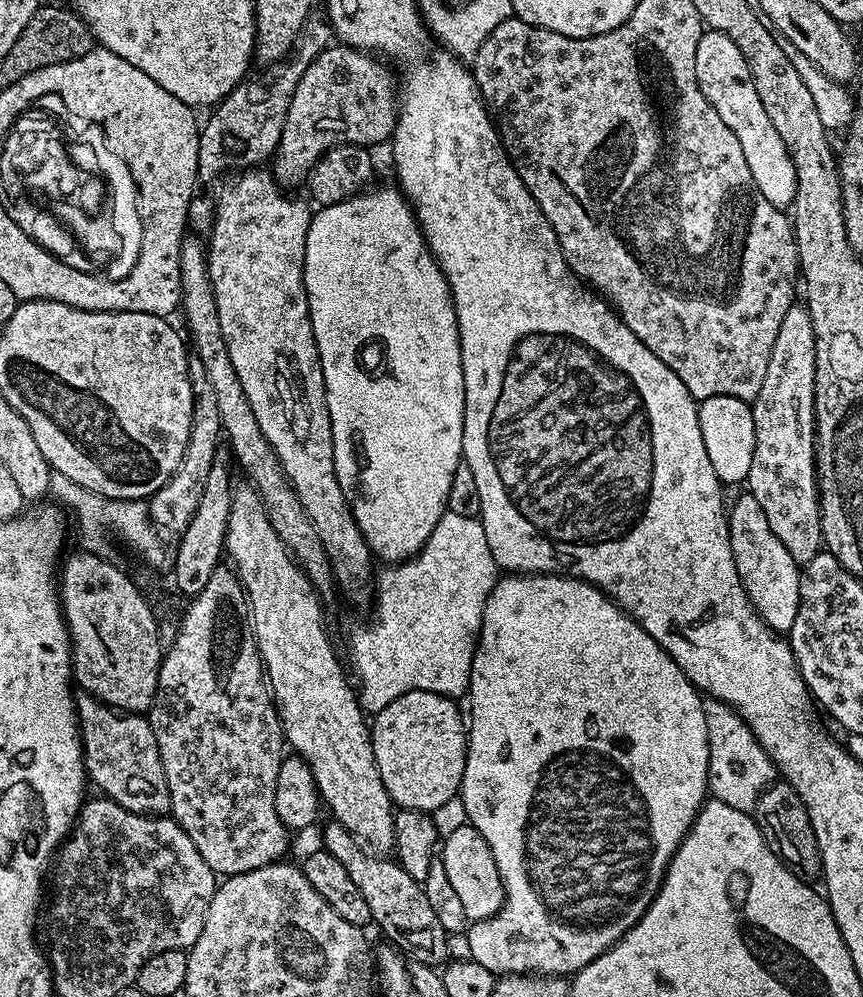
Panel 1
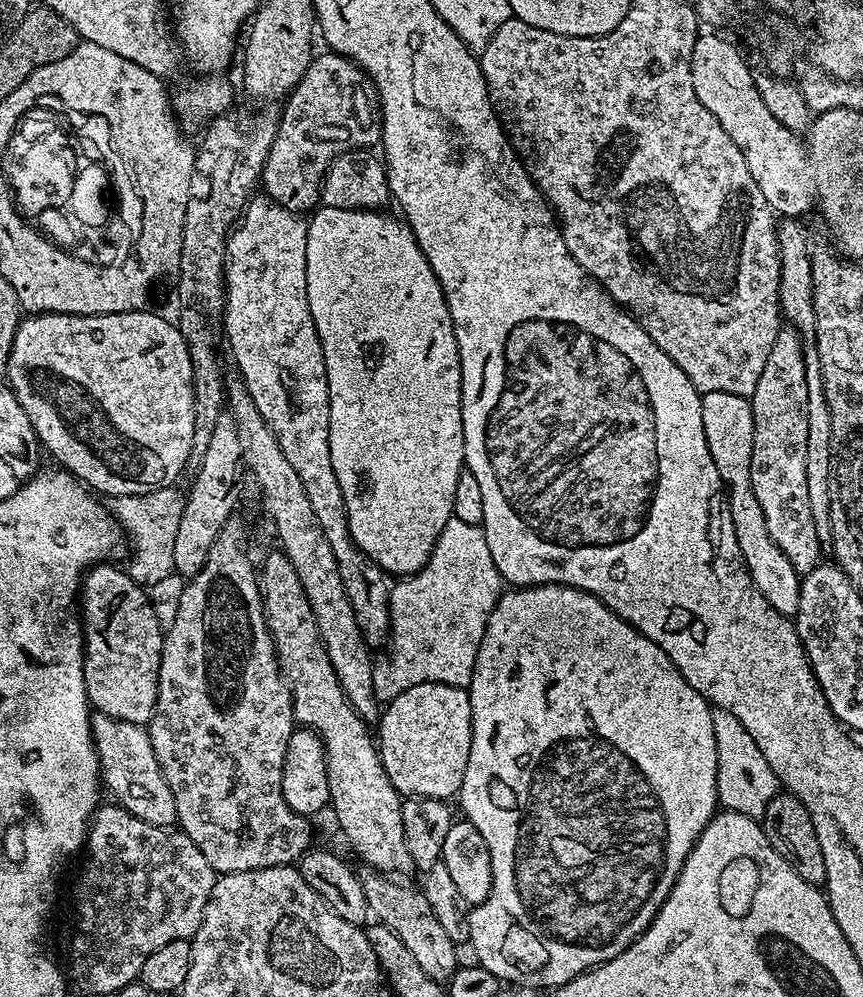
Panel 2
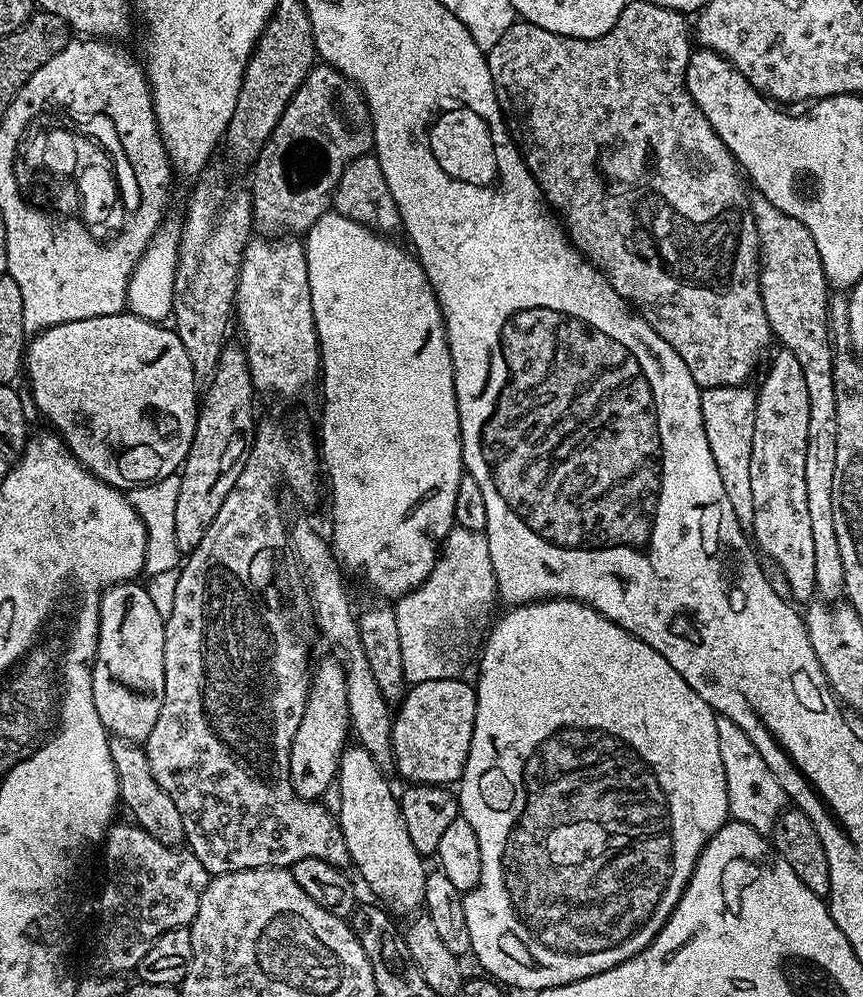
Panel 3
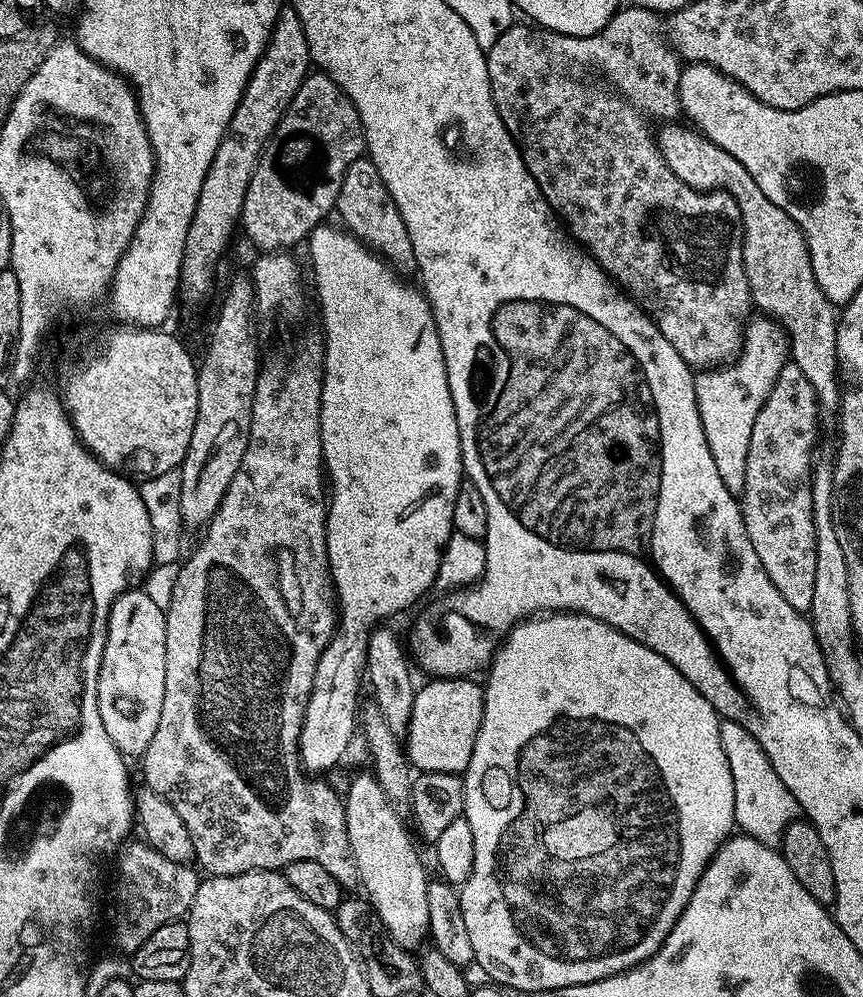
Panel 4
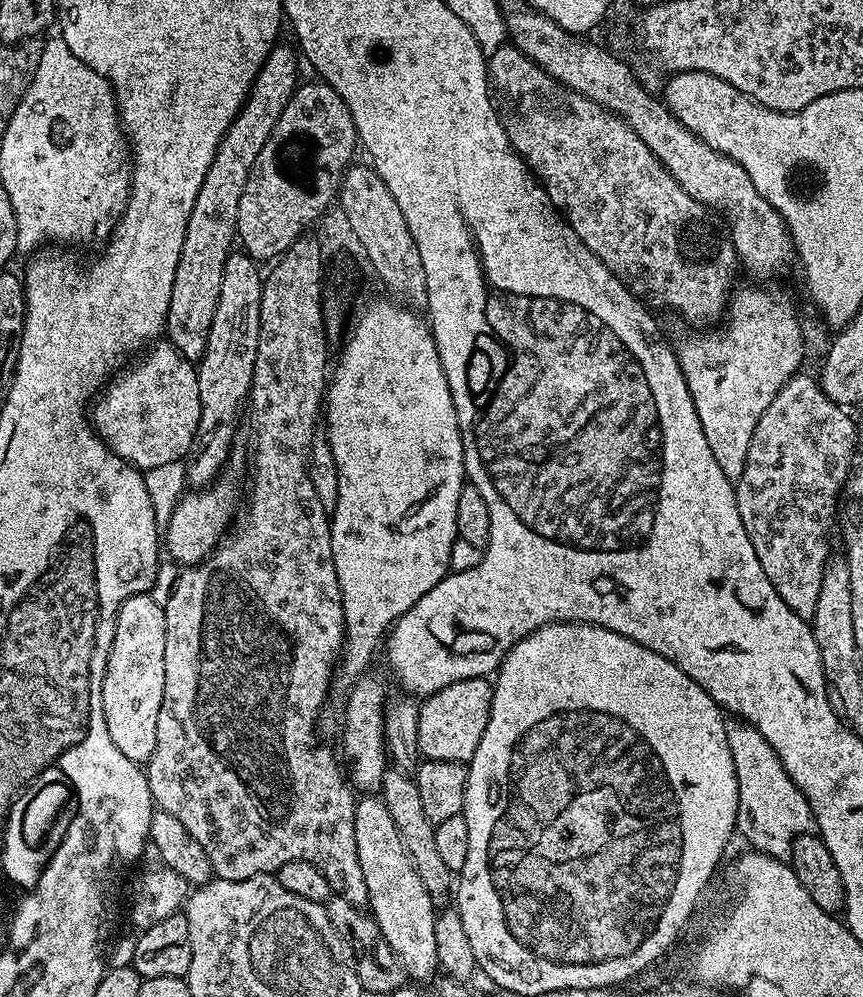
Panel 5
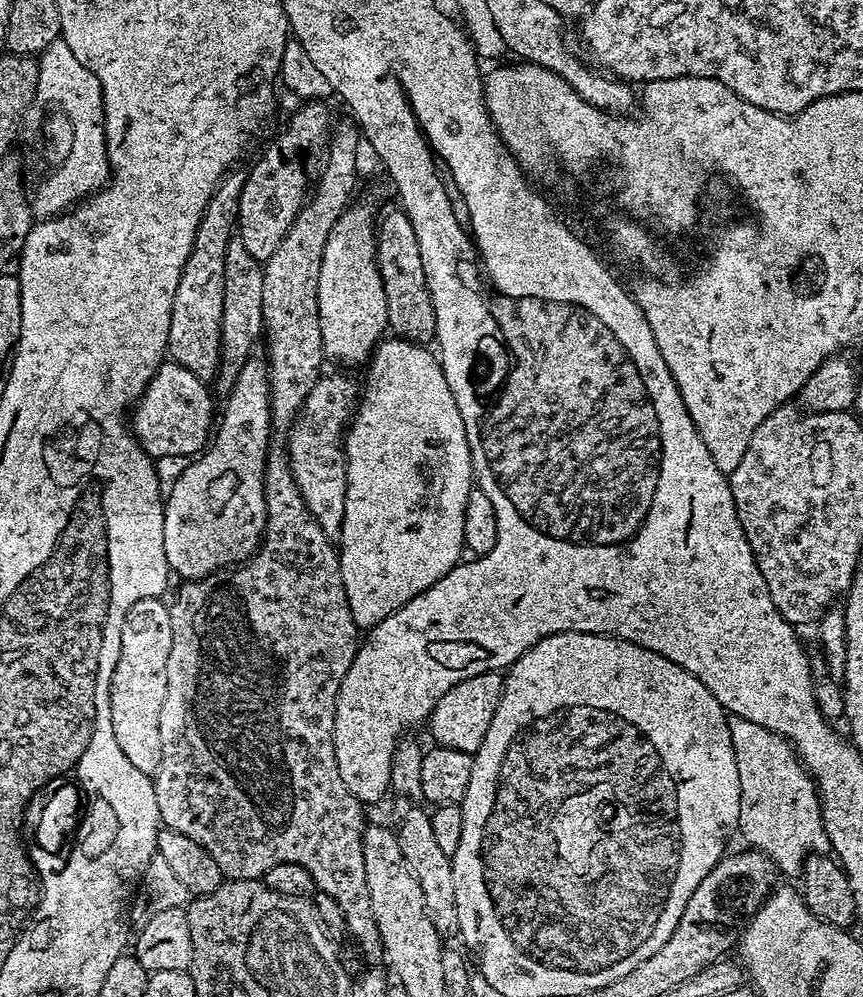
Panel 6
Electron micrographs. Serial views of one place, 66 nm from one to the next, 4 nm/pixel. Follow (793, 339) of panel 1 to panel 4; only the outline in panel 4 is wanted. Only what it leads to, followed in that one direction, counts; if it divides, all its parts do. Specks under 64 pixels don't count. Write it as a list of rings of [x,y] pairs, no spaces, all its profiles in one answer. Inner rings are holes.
[[[794,363],[784,364],[774,390],[770,390],[770,398],[758,410],[758,418],[754,418],[750,454],[746,454],[744,461],[746,486],[739,497],[746,534],[750,534],[762,570],[778,586],[778,594],[794,610],[805,614],[811,613],[814,602],[816,530],[812,513],[812,466],[820,416],[822,409],[806,374]]]

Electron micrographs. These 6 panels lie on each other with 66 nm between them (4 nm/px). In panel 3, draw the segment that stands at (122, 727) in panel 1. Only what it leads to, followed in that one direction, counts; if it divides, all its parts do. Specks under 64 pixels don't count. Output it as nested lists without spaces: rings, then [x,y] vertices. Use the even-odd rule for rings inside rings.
[[[109,739],[110,758],[114,758],[114,770],[118,774],[118,786],[123,807],[132,811],[131,819],[146,829],[158,842],[180,846],[185,843],[182,814],[178,814],[178,806],[174,806],[174,798],[166,794],[154,782],[154,774],[150,774],[150,762],[146,758],[143,747],[135,740]]]

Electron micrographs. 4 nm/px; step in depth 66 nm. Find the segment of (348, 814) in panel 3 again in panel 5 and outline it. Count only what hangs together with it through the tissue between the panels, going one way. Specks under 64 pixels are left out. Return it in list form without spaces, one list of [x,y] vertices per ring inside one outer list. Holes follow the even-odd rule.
[[[372,794],[357,799],[354,842],[358,846],[362,878],[366,878],[367,907],[378,924],[382,938],[390,945],[413,981],[431,981],[438,972],[438,951],[435,946],[438,908],[432,905],[435,904],[434,898],[426,886],[422,886],[422,878],[406,846],[402,846],[402,838],[398,838],[398,826],[394,826],[394,818],[390,818],[390,810],[386,810],[383,799]]]

